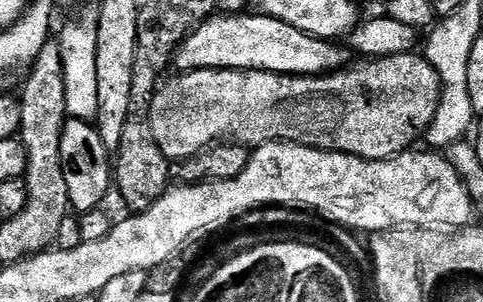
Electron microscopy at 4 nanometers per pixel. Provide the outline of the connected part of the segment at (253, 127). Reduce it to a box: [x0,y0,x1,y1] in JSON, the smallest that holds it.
[149,52,442,162]

